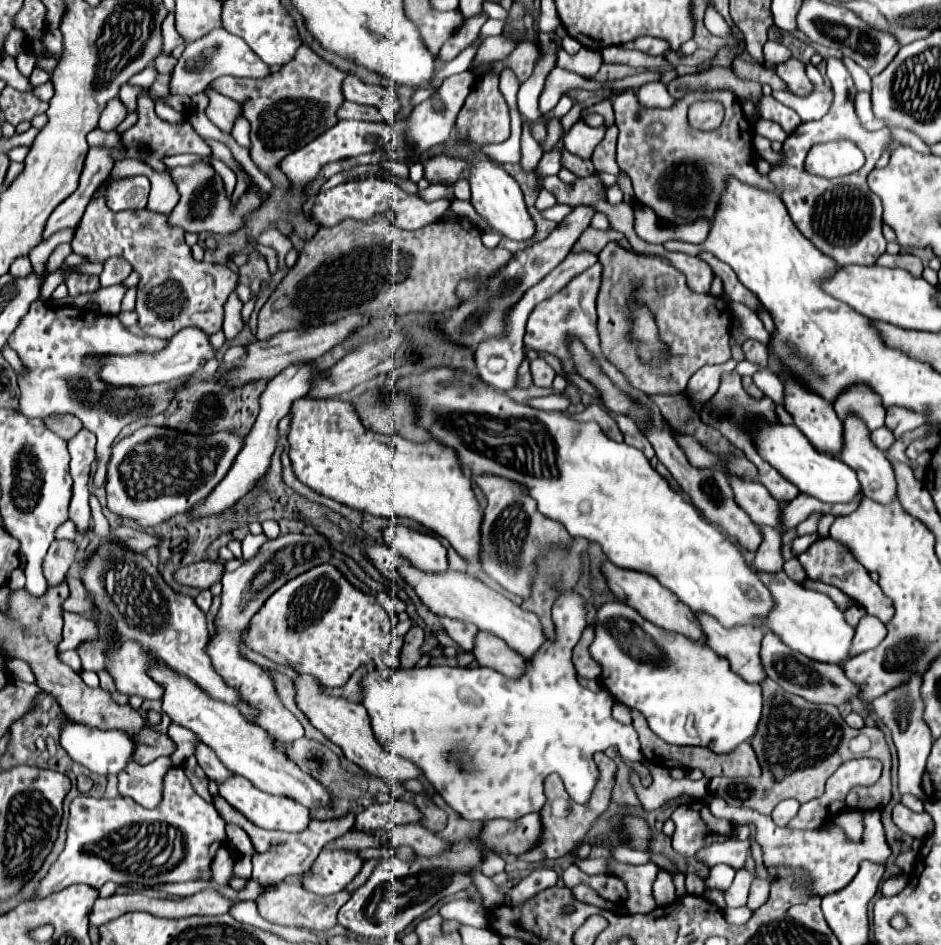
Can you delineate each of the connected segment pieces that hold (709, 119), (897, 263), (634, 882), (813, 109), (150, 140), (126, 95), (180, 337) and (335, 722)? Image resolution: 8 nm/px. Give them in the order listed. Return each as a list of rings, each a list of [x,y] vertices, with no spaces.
[[[698,101],[688,111],[688,121],[698,129],[716,129],[722,123],[724,109],[714,101]]]
[[[884,253],[876,263],[882,265],[882,267],[902,267],[902,269],[910,271],[914,277],[920,277],[922,269],[924,269],[922,261],[916,255],[910,255],[910,253],[898,253],[898,255]]]
[[[608,859],[608,873],[622,879],[628,889],[628,899],[624,907],[628,913],[648,913],[656,909],[652,899],[652,883],[658,873],[658,865],[644,863],[644,865],[626,865],[614,859]]]
[[[812,63],[806,65],[806,74],[816,87],[814,93],[810,93],[808,97],[796,97],[790,91],[772,91],[772,97],[782,105],[794,109],[802,121],[814,121],[828,113],[832,105],[832,89],[824,85],[820,71]]]
[[[138,99],[140,119],[132,127],[132,131],[122,133],[124,143],[128,145],[130,159],[140,159],[136,155],[136,143],[148,143],[156,155],[178,155],[178,153],[194,153],[194,155],[210,155],[210,147],[200,139],[200,135],[186,121],[184,125],[172,125],[162,121],[154,113],[152,99]]]
[[[124,85],[122,89],[120,89],[120,99],[124,99],[124,103],[128,103],[128,111],[134,111],[136,109],[136,99],[142,95],[142,87],[138,87],[138,85]]]
[[[186,327],[170,339],[164,351],[156,355],[128,355],[128,357],[114,355],[112,361],[104,359],[106,365],[102,367],[102,375],[112,385],[144,387],[144,385],[154,385],[154,383],[174,383],[176,379],[182,379],[184,375],[196,373],[206,361],[214,359],[214,355],[216,353],[214,353],[214,347],[210,345],[208,335],[198,327]]]
[[[306,673],[296,675],[294,689],[296,689],[294,699],[296,699],[298,709],[308,717],[308,721],[326,739],[330,739],[334,745],[342,749],[348,761],[360,765],[370,775],[374,775],[376,779],[384,779],[384,781],[408,781],[408,779],[416,779],[422,773],[414,763],[408,763],[406,759],[400,759],[398,755],[392,755],[392,751],[380,747],[380,743],[372,735],[372,727],[368,725],[368,713],[364,711],[360,703],[348,701],[344,697],[326,695],[320,681],[314,675],[306,675]]]

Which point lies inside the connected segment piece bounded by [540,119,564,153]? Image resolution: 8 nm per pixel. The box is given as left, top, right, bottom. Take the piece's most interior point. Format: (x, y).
(555, 130)

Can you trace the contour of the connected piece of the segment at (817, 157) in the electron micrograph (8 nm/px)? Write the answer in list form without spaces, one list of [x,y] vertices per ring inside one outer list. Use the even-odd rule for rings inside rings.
[[[830,141],[814,145],[806,157],[804,169],[812,175],[834,179],[856,173],[864,165],[864,153],[852,141]]]

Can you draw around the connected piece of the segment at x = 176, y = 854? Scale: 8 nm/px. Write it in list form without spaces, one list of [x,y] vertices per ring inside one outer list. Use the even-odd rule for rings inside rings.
[[[180,767],[168,771],[164,779],[164,799],[156,809],[144,809],[134,799],[116,797],[116,799],[96,799],[90,795],[78,795],[70,803],[68,817],[68,841],[66,849],[58,857],[58,861],[48,869],[46,877],[40,879],[36,893],[32,899],[44,899],[50,893],[62,891],[74,883],[86,883],[90,887],[100,889],[104,883],[142,883],[142,885],[158,885],[158,883],[180,883],[194,881],[210,875],[210,863],[220,845],[226,841],[224,819],[218,815],[214,805],[206,803],[192,789],[188,777]]]

